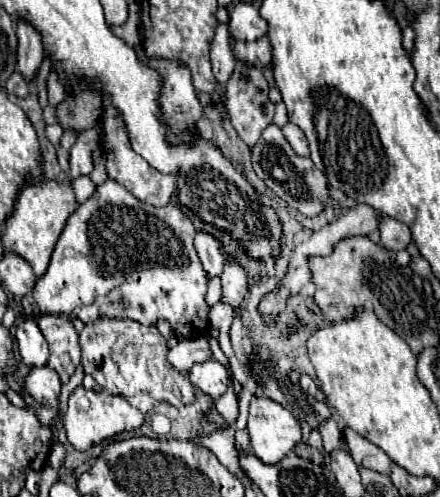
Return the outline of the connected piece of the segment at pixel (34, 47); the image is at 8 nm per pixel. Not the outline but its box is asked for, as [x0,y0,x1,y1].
[17,21,43,81]

